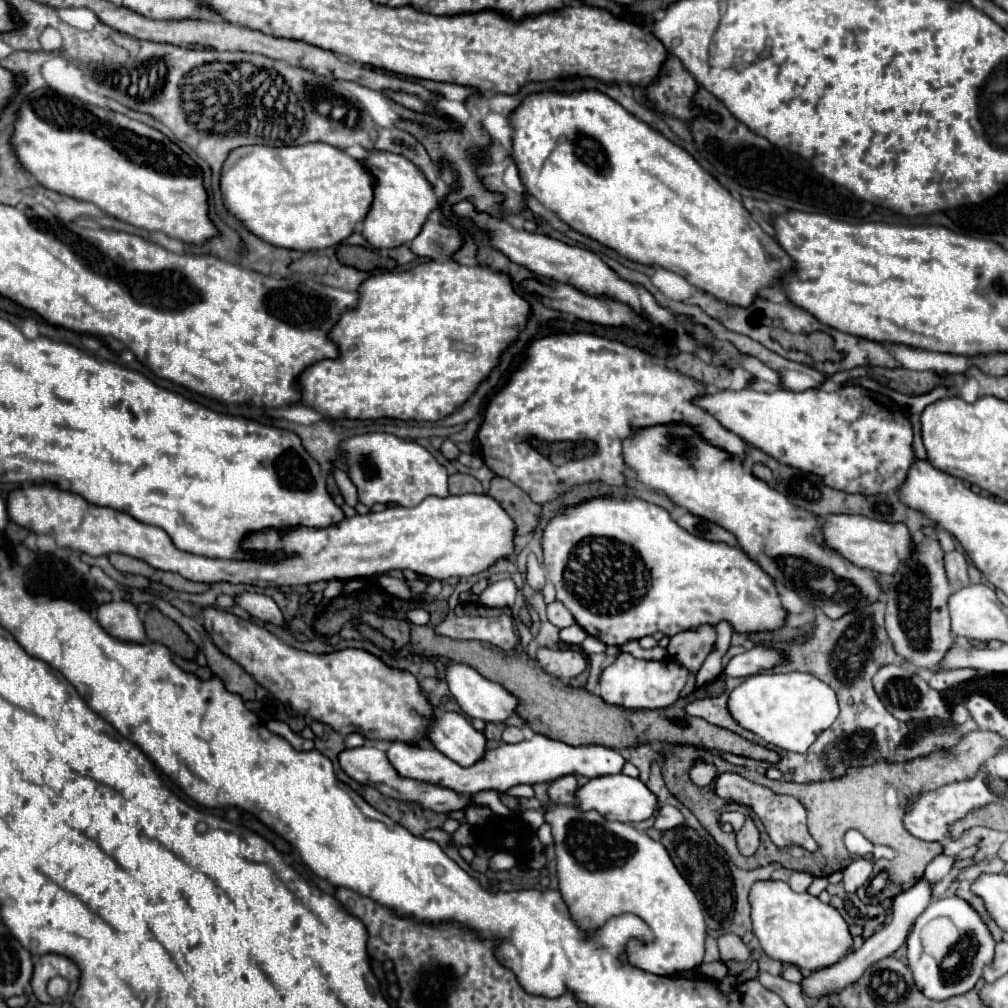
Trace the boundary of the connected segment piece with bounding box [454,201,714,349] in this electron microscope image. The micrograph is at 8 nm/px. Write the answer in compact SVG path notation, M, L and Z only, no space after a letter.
M462 201L454 207L454 211L462 217L468 217L468 219L474 219L474 223L478 227L484 227L484 229L490 229L492 231L492 243L496 249L500 249L506 257L510 257L510 261L518 263L518 265L524 265L528 267L532 273L536 275L544 275L552 281L558 281L558 283L568 283L588 295L606 295L606 297L614 297L626 305L630 305L636 313L644 315L650 323L654 325L662 325L666 329L672 329L676 333L682 333L682 335L692 335L692 341L702 349L704 345L712 343L712 335L706 327L698 325L690 325L684 317L674 317L668 309L660 307L656 303L656 299L642 287L638 285L632 285L628 281L622 281L612 269L608 269L604 265L604 261L594 253L594 251L588 251L588 249L580 249L580 247L572 247L572 245L566 245L562 241L556 241L552 237L546 237L546 235L540 235L540 233L528 233L528 231L518 231L514 229L508 221L504 219L494 219L486 213L476 213L472 203L468 201Z

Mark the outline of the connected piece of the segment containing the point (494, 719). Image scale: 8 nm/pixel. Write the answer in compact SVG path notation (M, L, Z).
M452 663L446 669L446 681L468 717L478 717L486 723L506 723L516 715L516 699L468 665Z

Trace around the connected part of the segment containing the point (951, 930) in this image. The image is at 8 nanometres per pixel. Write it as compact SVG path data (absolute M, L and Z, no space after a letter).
M958 895L932 901L916 919L916 925L912 925L906 945L916 987L934 1001L972 991L982 977L982 969L992 963L996 949L996 941L980 913Z

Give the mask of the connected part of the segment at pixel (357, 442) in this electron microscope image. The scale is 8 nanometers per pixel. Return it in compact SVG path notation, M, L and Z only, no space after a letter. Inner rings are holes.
M366 433L346 439L340 449L348 465L348 477L358 487L360 503L372 507L374 503L412 507L430 495L448 497L446 469L418 443L398 439L390 433ZM416 469L416 471L412 471Z

